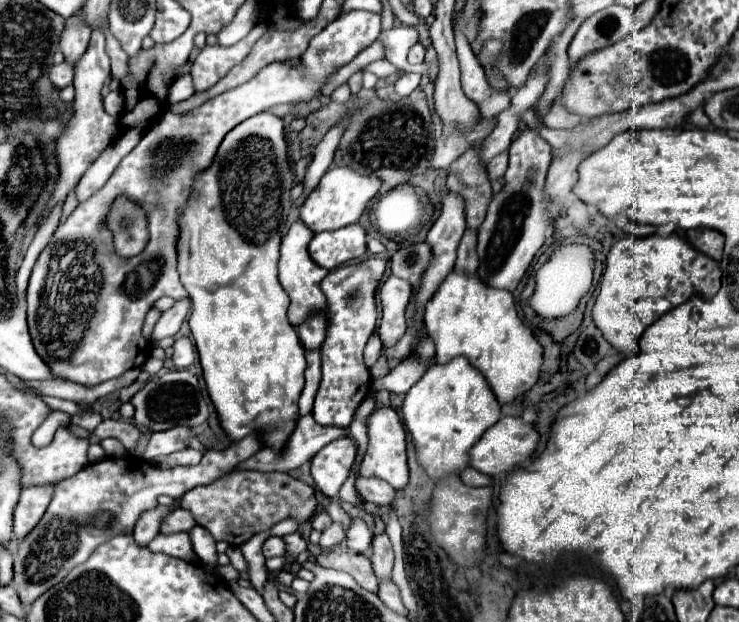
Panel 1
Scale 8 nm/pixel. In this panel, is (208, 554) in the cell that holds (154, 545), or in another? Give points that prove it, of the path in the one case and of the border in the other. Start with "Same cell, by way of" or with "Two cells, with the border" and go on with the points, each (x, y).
Two cells, with the border (188, 532), (190, 534), (193, 550), (195, 551), (195, 554), (197, 555), (199, 561)

